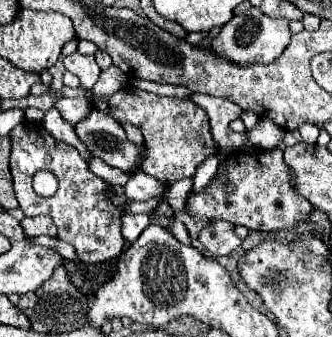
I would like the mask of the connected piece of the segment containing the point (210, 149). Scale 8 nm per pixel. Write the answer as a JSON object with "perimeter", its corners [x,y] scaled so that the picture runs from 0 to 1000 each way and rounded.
{"perimeter":[[[373,255],[337,291],[283,303],[283,320],[337,338],[367,368],[410,368],[428,386],[440,427],[440,481],[422,493],[422,504],[464,522],[494,552],[518,552],[548,528],[578,528],[596,493],[657,451],[657,427],[645,427],[645,404],[633,392],[627,338],[578,297],[494,291],[458,273],[434,273],[410,255]]]}

